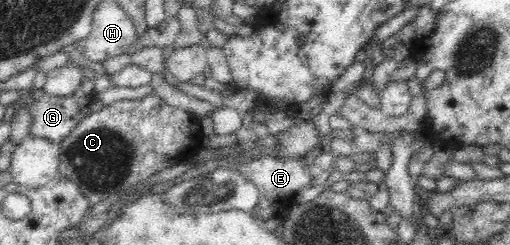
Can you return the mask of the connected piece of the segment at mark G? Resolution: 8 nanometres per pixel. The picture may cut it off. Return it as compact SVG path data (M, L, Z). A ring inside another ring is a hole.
M80 89L68 96L44 94L27 107L30 111L28 134L59 143L86 114L102 108L102 103L94 99L94 93L85 96Z

